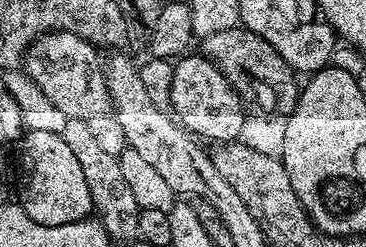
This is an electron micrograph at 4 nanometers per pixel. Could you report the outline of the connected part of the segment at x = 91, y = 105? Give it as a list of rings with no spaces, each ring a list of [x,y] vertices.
[[[51,31],[34,40],[23,58],[22,69],[66,118],[89,119],[111,110],[104,65],[97,52],[93,43],[76,34]]]

